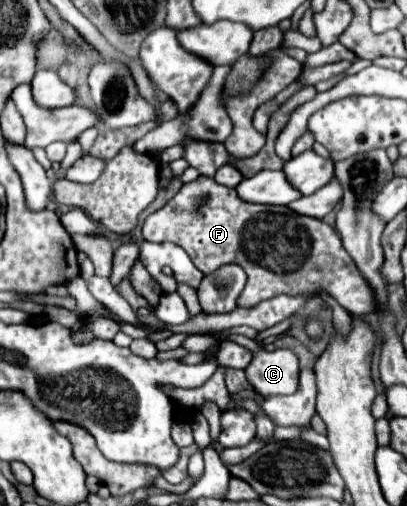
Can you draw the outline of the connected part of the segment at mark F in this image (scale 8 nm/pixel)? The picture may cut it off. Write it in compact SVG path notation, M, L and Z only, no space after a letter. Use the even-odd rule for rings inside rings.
M200 175L198 179L184 183L182 189L156 213L152 213L144 221L144 239L148 241L170 241L180 245L192 259L192 263L204 273L212 273L218 267L226 263L240 265L246 275L248 283L244 291L238 297L238 307L252 307L264 299L270 299L280 293L292 293L298 295L302 291L320 293L322 289L328 291L344 309L358 313L358 315L370 315L380 309L378 299L374 299L374 287L370 287L368 279L360 273L354 259L348 255L348 251L342 247L342 241L334 227L326 225L320 219L304 217L288 207L278 205L254 205L242 201L234 189L228 189L224 185L218 185L214 179Z

